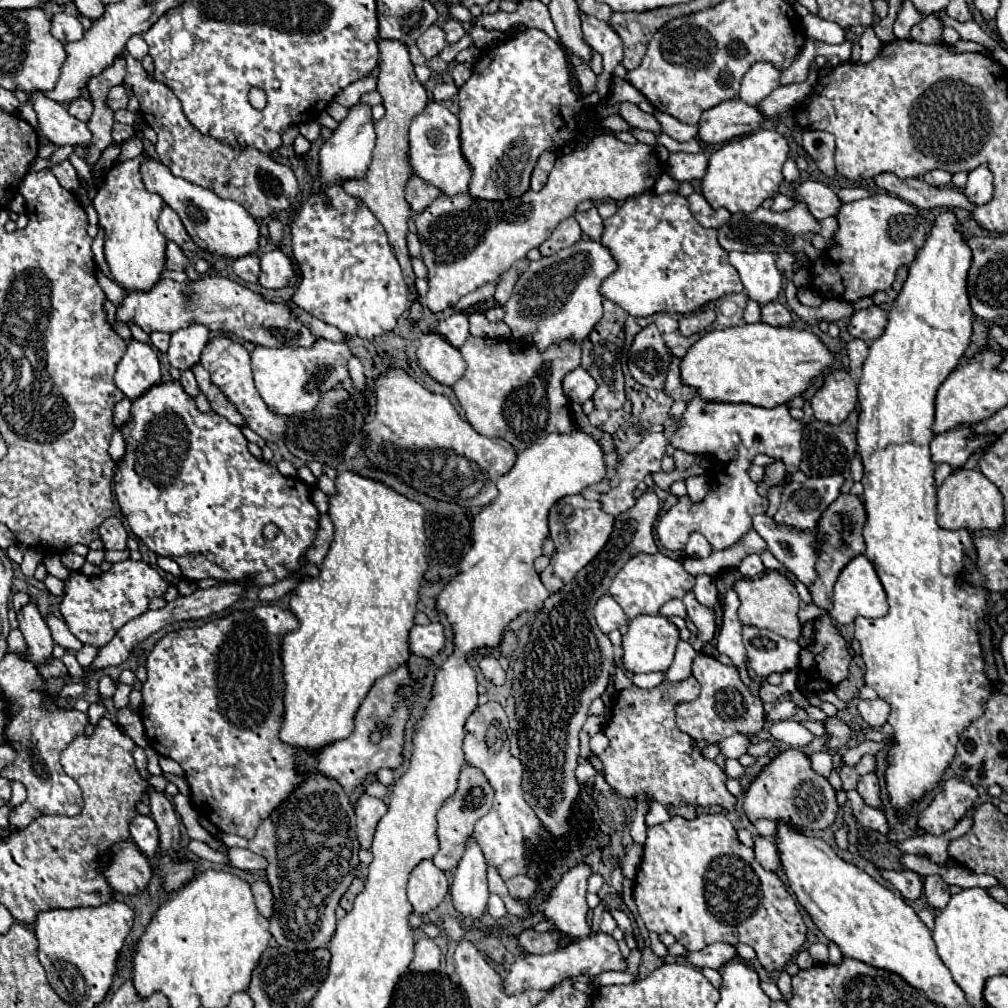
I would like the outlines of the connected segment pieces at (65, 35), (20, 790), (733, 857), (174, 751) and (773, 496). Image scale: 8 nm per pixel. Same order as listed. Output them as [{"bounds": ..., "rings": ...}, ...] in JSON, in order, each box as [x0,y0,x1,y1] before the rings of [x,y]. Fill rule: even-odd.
[{"bounds":[52,12,84,42],"rings":[[[60,12],[52,18],[52,36],[60,42],[76,42],[84,36],[84,26],[76,16]]]},{"bounds":[10,780,26,808],"rings":[[[12,780],[12,800],[10,800],[10,806],[12,808],[20,806],[24,802],[24,798],[26,798],[26,788],[20,782]]]},{"bounds":[634,814,808,972],"rings":[[[700,814],[694,820],[672,816],[670,822],[648,828],[642,864],[634,880],[634,900],[650,932],[670,932],[686,950],[702,950],[714,942],[748,944],[766,972],[784,970],[806,944],[808,928],[786,884],[776,872],[768,872],[756,862],[754,850],[738,840],[734,826],[722,814]]]},{"bounds":[140,606,414,838],"rings":[[[258,606],[254,610],[236,610],[232,612],[228,618],[216,618],[216,620],[210,620],[202,626],[194,626],[194,628],[180,628],[176,632],[168,632],[162,640],[156,642],[156,646],[152,648],[152,652],[148,654],[146,658],[146,670],[148,670],[148,680],[142,684],[142,696],[144,696],[144,702],[140,706],[140,716],[142,716],[142,722],[144,722],[144,728],[146,728],[146,738],[148,738],[148,746],[154,748],[160,756],[166,756],[166,758],[172,758],[176,760],[182,768],[184,768],[184,776],[186,776],[186,782],[190,784],[190,792],[192,792],[192,806],[194,810],[208,818],[216,828],[220,828],[222,832],[228,832],[228,834],[236,834],[236,836],[242,836],[242,838],[254,838],[256,834],[256,828],[262,824],[264,818],[270,816],[270,812],[274,808],[278,808],[308,776],[312,774],[322,774],[330,780],[336,780],[346,794],[352,794],[352,790],[356,786],[360,786],[368,774],[376,774],[380,768],[398,768],[404,758],[402,758],[402,750],[404,750],[404,726],[410,718],[410,710],[412,710],[412,700],[406,698],[406,696],[400,696],[398,690],[400,688],[412,688],[414,686],[414,680],[410,678],[410,672],[408,672],[408,666],[398,666],[396,670],[392,670],[390,674],[378,678],[374,682],[374,686],[370,688],[370,692],[366,694],[364,702],[360,704],[360,708],[356,710],[356,716],[354,716],[354,732],[346,738],[346,740],[338,740],[338,742],[332,742],[328,746],[322,746],[320,750],[316,752],[310,752],[310,750],[304,750],[304,748],[296,748],[292,744],[284,744],[280,740],[280,726],[282,726],[282,720],[284,720],[284,678],[282,678],[282,658],[280,658],[280,650],[282,650],[282,636],[296,630],[300,626],[298,618],[290,612],[290,610],[282,610],[280,606]],[[380,728],[380,740],[378,742],[370,742],[370,734]]]},{"bounds":[766,486,782,516],"rings":[[[774,486],[768,492],[768,510],[766,510],[768,516],[774,516],[776,510],[778,510],[778,506],[780,506],[780,490],[782,490],[782,486]]]}]

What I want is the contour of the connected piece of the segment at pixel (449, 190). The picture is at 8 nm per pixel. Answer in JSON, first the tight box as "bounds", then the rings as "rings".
{"bounds":[410,102,472,196],"rings":[[[430,102],[410,124],[410,164],[416,176],[432,182],[442,194],[452,196],[468,190],[472,172],[460,150],[460,120],[440,102]]]}

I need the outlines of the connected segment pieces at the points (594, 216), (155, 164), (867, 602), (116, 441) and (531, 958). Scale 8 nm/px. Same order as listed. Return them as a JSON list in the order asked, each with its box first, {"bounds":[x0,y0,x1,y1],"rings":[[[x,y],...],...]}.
[{"bounds":[574,208,604,240],"rings":[[[590,208],[588,212],[576,212],[574,216],[576,216],[576,220],[578,220],[578,224],[586,236],[600,240],[604,224],[602,224],[602,218],[600,218],[596,208]]]},{"bounds":[140,156,260,260],"rings":[[[150,156],[140,164],[140,172],[142,172],[142,182],[144,182],[146,190],[160,194],[164,198],[164,202],[172,210],[176,210],[176,214],[184,222],[184,228],[188,230],[192,240],[202,250],[206,250],[214,256],[224,256],[224,258],[236,260],[240,256],[252,254],[258,248],[258,236],[260,236],[258,224],[238,202],[224,200],[208,188],[196,186],[184,178],[174,176],[168,166],[164,166],[160,160],[154,160]]]},{"bounds":[830,554,888,624],"rings":[[[864,554],[852,558],[840,572],[836,584],[834,584],[834,606],[830,610],[830,616],[838,622],[838,624],[852,624],[858,616],[866,616],[866,618],[878,618],[888,614],[888,602],[886,602],[886,592],[884,586],[880,582],[880,578],[876,576],[874,566],[868,562],[868,558]]]},{"bounds":[110,426,126,460],"rings":[[[122,426],[120,428],[116,428],[116,432],[112,434],[112,440],[110,440],[110,456],[112,456],[112,460],[120,460],[122,458],[122,454],[124,454],[124,450],[126,450],[126,442],[124,442],[124,436],[122,436]]]},{"bounds":[502,932,628,992],"rings":[[[598,932],[594,936],[588,936],[588,938],[578,940],[574,944],[568,944],[568,946],[564,946],[556,952],[550,952],[550,954],[542,954],[542,956],[540,954],[528,954],[524,958],[516,958],[508,976],[502,980],[502,984],[504,984],[506,992],[508,990],[524,990],[526,992],[526,990],[532,990],[532,988],[550,990],[558,982],[562,982],[564,978],[576,978],[580,974],[592,978],[592,976],[608,972],[608,970],[626,972],[626,968],[628,968],[628,962],[620,954],[618,942],[610,934]]]}]

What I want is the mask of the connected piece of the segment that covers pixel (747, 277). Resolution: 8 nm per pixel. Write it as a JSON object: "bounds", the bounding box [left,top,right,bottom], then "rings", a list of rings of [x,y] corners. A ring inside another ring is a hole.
{"bounds":[730,252,782,306],"rings":[[[730,252],[730,264],[738,270],[746,294],[760,306],[778,298],[782,272],[776,268],[778,254],[772,252]]]}

